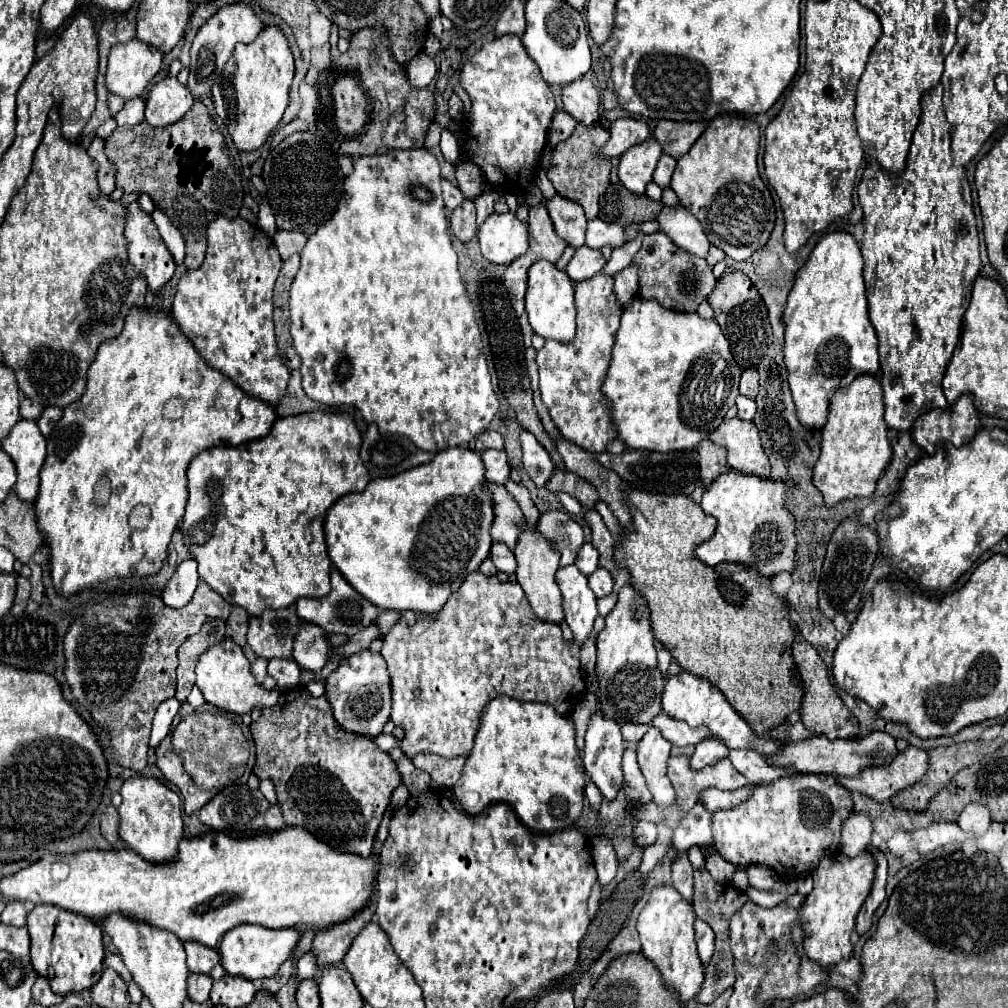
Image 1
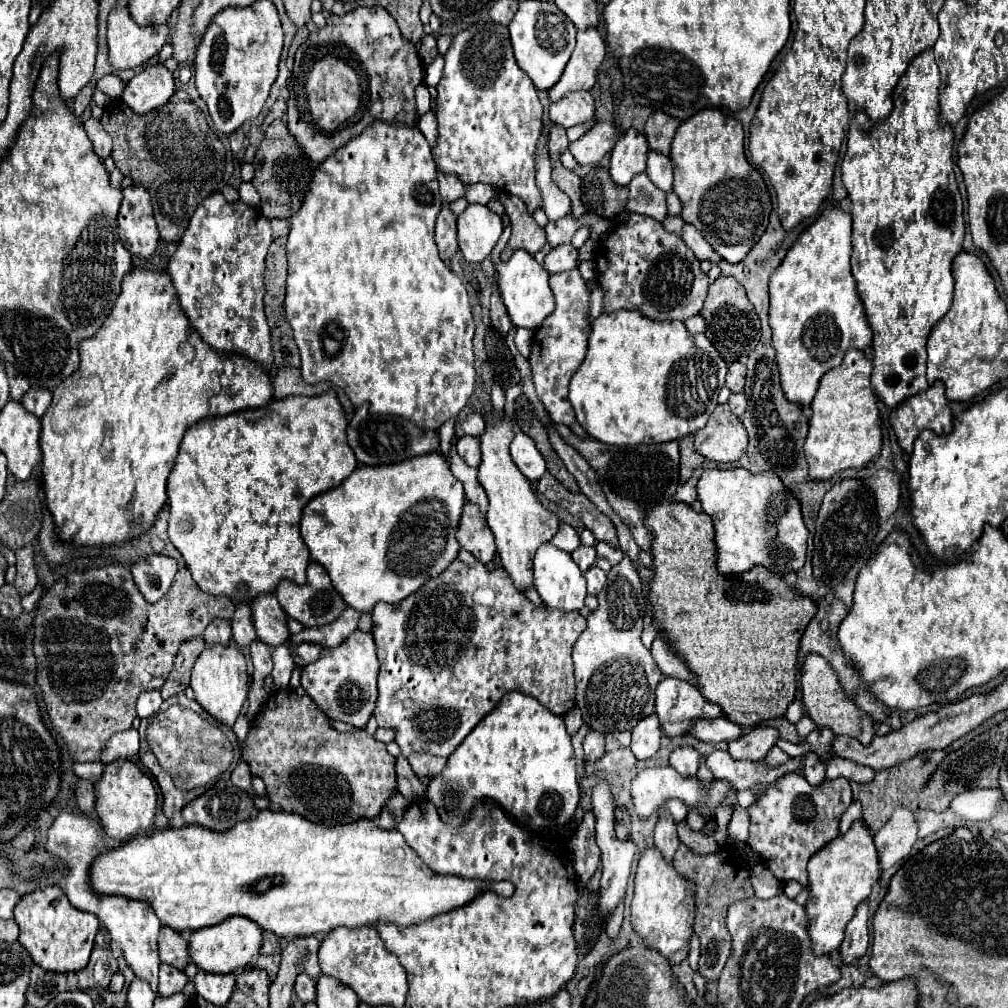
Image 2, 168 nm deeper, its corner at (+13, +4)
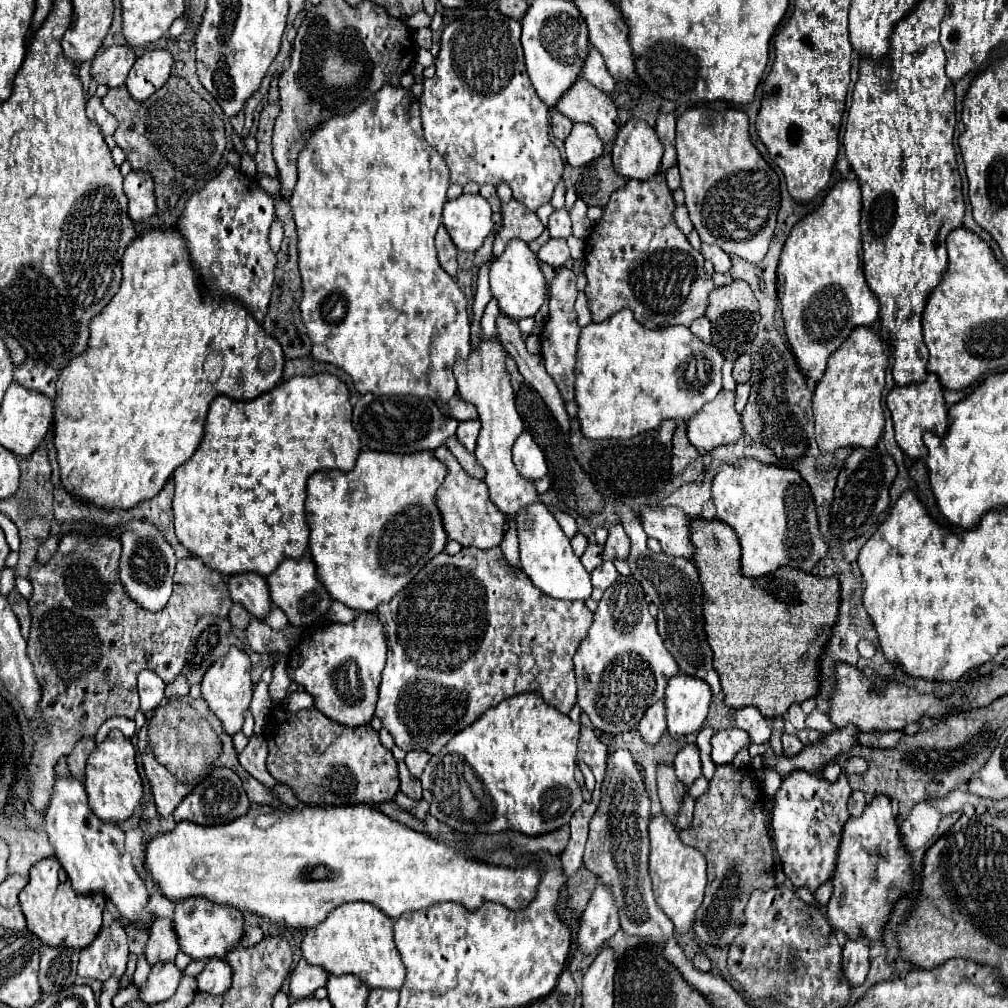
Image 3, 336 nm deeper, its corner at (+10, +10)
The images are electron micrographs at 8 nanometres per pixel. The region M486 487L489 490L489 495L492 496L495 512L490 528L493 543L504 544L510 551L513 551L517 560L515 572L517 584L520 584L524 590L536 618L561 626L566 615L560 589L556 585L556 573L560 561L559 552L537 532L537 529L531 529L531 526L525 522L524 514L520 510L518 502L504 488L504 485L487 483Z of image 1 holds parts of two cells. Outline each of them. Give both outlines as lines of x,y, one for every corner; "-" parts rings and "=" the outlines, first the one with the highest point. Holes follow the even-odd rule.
487,483
486,487
492,496
495,512
490,528
492,541
504,544
510,551
514,551
527,525
524,514
504,485
=
527,524
513,554
517,560
515,572
517,584
520,584
522,590
524,590
536,618
561,626
566,619
566,615
560,589
556,585
556,573
560,561
559,552
537,532
537,529
531,529
531,526

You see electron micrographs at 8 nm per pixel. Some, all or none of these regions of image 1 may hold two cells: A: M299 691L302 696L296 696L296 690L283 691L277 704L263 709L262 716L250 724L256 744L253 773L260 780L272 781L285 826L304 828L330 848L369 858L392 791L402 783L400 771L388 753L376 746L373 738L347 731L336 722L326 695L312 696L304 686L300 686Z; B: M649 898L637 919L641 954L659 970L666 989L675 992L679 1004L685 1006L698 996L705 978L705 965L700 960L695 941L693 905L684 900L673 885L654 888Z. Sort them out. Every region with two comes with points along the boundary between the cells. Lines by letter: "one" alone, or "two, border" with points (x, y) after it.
A: one
B: one

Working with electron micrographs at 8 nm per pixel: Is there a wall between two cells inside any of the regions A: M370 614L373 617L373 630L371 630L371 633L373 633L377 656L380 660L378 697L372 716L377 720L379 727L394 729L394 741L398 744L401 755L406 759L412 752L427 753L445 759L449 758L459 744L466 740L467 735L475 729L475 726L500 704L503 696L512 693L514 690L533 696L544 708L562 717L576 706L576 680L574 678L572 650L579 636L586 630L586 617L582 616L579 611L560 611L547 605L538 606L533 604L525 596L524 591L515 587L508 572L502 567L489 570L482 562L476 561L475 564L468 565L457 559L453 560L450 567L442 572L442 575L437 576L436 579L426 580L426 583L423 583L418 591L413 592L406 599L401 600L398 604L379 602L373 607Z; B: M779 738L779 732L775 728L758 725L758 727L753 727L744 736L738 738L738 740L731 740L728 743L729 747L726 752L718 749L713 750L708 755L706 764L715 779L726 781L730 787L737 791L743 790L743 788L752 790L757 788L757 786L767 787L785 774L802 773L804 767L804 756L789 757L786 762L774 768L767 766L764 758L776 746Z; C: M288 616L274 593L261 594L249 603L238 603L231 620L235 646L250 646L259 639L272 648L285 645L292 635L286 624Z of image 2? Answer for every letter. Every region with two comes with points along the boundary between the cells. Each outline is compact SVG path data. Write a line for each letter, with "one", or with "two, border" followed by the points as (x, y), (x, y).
A: one
B: two, border (726, 752), (738, 760), (763, 759)
C: two, border (248, 603), (250, 618), (258, 638)

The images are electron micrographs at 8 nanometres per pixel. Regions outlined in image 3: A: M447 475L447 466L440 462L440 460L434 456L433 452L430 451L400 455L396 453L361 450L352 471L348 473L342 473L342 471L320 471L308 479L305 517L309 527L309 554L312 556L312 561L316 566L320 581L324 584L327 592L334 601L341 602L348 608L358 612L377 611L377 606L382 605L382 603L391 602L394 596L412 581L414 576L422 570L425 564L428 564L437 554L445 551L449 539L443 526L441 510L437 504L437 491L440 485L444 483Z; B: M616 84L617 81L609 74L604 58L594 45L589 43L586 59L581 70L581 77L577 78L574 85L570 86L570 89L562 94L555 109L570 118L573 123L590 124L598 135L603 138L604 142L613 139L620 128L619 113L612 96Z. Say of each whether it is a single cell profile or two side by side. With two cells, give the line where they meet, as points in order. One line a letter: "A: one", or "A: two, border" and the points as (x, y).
A: one
B: two, border (580, 77), (583, 77), (611, 95)

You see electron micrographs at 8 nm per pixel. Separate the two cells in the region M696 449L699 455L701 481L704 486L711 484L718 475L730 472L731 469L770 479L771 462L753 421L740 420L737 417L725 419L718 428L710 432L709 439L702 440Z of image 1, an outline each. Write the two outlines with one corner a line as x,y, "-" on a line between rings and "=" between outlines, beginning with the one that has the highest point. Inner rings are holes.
737,417
725,419
718,428
710,432
709,440
726,448
730,469
770,479
771,462
753,421
740,420
=
704,439
696,449
699,455
702,485
707,486
718,475
730,472
731,469
729,468
729,462
727,462
728,451
726,448
713,444
709,439

